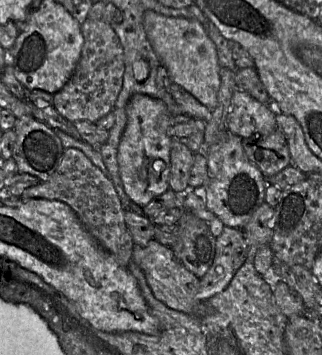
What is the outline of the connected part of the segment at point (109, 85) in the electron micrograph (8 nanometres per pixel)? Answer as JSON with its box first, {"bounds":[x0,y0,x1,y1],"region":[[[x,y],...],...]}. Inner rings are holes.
{"bounds":[53,18,124,123],"region":[[[87,18],[81,24],[84,38],[81,55],[67,83],[53,94],[53,106],[70,123],[88,121],[95,123],[113,111],[123,86],[124,56],[120,40],[102,19]]]}

